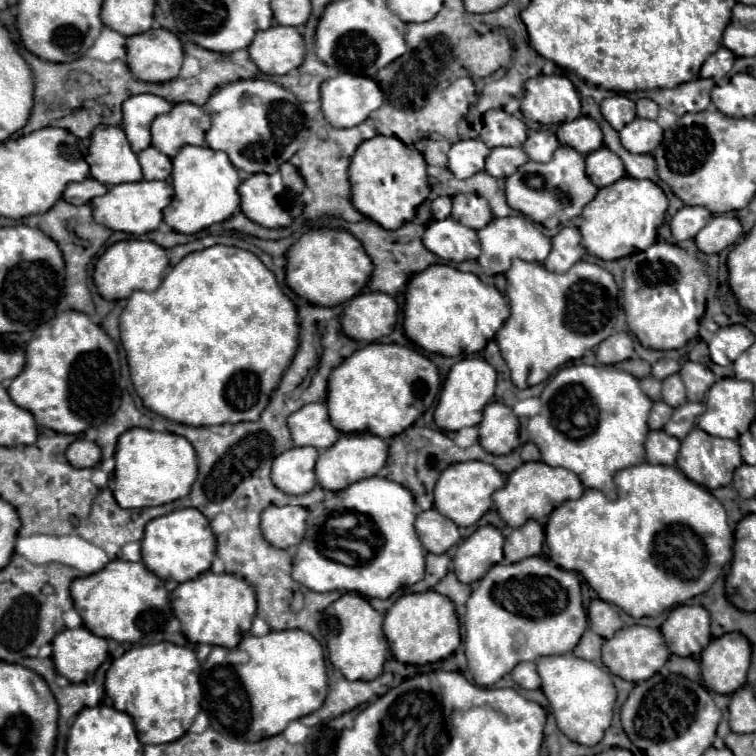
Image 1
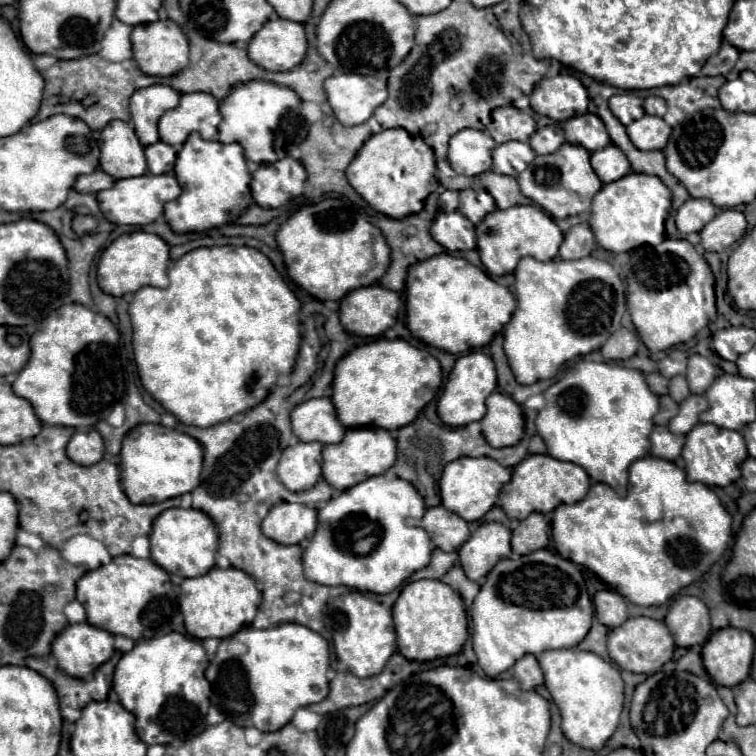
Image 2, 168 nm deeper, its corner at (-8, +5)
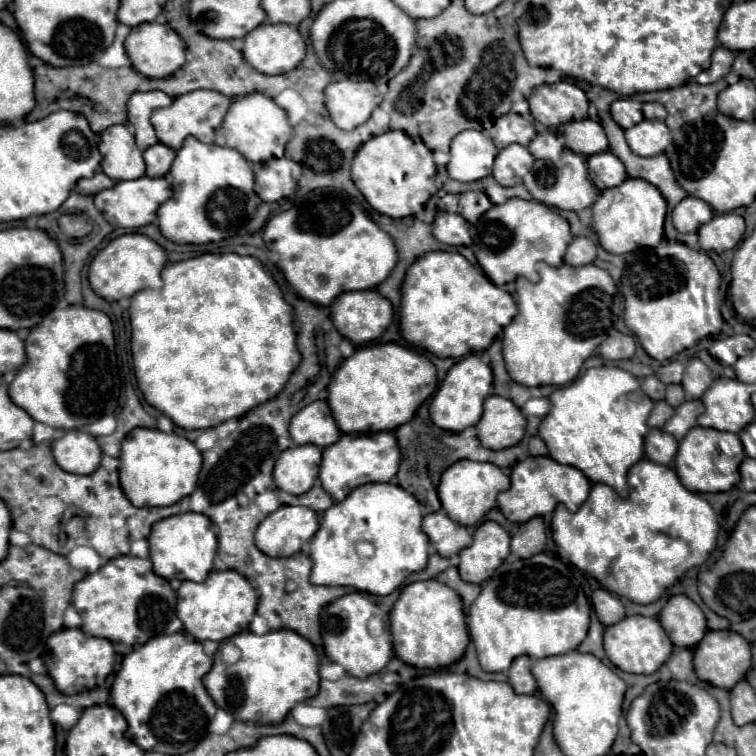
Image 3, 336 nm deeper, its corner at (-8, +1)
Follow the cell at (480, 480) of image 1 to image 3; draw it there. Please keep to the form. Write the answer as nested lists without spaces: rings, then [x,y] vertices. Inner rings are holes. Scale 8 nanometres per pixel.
[[[462,459],[442,473],[442,479],[438,485],[438,497],[440,497],[442,509],[446,511],[450,519],[458,521],[460,525],[474,527],[484,519],[484,515],[490,509],[496,507],[496,495],[500,491],[506,491],[508,487],[510,487],[510,479],[500,467],[492,463],[478,463],[478,461]]]

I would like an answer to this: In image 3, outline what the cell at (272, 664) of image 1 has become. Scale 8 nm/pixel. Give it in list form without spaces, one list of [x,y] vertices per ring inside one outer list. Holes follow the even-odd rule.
[[[280,629],[280,631],[270,631],[266,635],[254,635],[250,631],[242,631],[230,641],[242,651],[242,657],[234,665],[226,665],[220,657],[220,653],[214,655],[214,665],[210,673],[204,677],[204,685],[214,699],[214,703],[228,711],[234,719],[246,721],[246,723],[258,723],[258,725],[274,725],[286,719],[286,715],[294,709],[294,705],[308,701],[318,695],[320,689],[320,659],[314,649],[314,645],[302,637],[296,631],[290,629]]]

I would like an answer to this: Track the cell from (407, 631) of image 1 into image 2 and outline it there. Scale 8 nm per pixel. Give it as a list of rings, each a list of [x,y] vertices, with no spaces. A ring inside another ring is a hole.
[[[420,579],[404,585],[394,603],[394,625],[398,651],[410,661],[432,661],[456,655],[468,639],[468,619],[462,597],[438,579]]]

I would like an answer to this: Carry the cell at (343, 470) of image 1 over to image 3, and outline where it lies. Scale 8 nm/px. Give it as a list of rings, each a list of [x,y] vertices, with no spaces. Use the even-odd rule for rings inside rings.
[[[391,431],[366,433],[366,435],[342,435],[334,445],[322,451],[320,463],[320,483],[334,501],[342,501],[352,489],[366,483],[386,483],[392,481],[398,471],[400,449]]]

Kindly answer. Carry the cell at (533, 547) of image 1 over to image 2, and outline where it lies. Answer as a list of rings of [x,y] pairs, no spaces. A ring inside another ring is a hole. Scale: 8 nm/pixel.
[[[532,513],[514,529],[514,543],[512,551],[516,555],[534,553],[548,545],[548,521],[542,513]]]

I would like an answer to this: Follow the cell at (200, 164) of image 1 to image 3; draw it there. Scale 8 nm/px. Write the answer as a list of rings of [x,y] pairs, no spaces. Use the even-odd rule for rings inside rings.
[[[186,137],[170,173],[174,195],[160,205],[158,225],[162,235],[174,243],[202,245],[228,239],[250,221],[262,203],[254,191],[250,163],[230,147],[206,145],[196,137]]]

